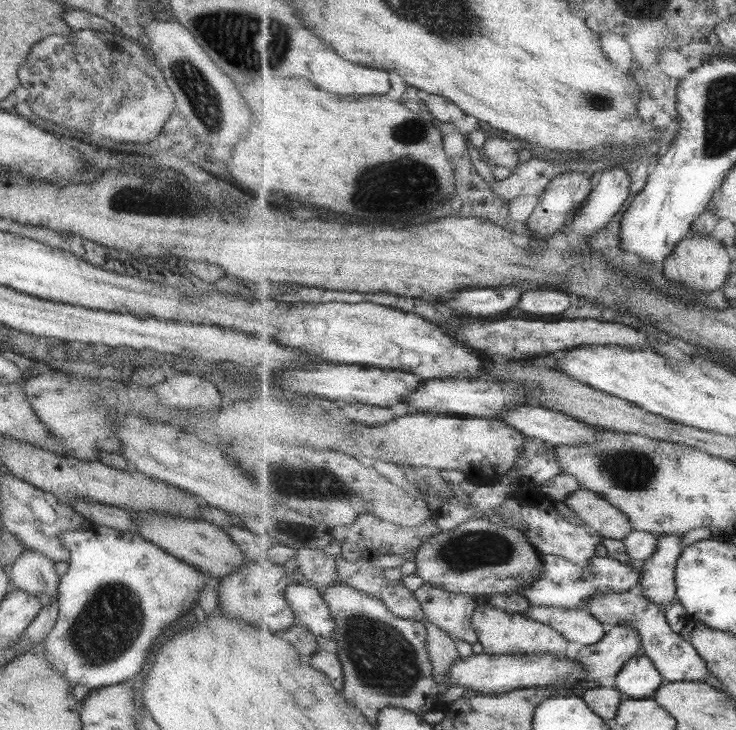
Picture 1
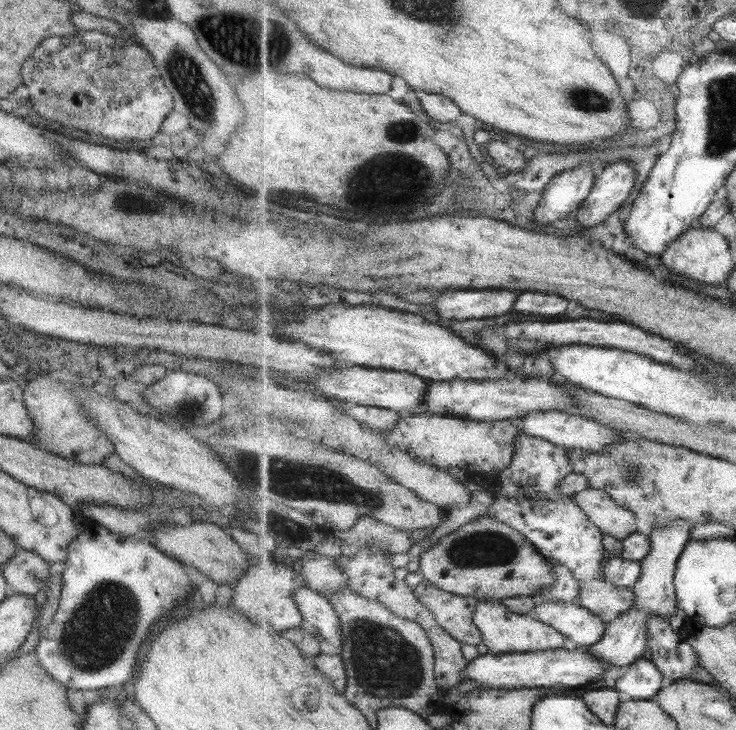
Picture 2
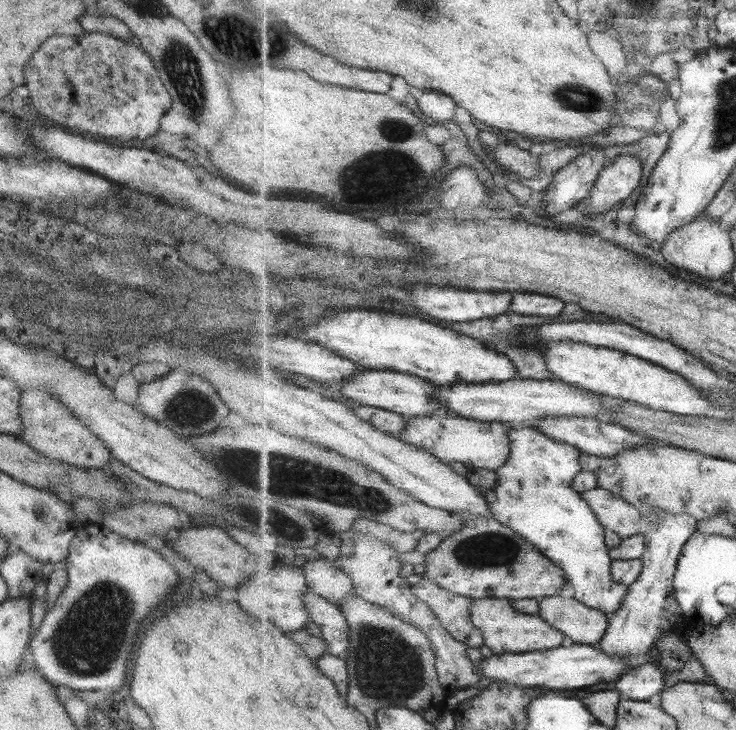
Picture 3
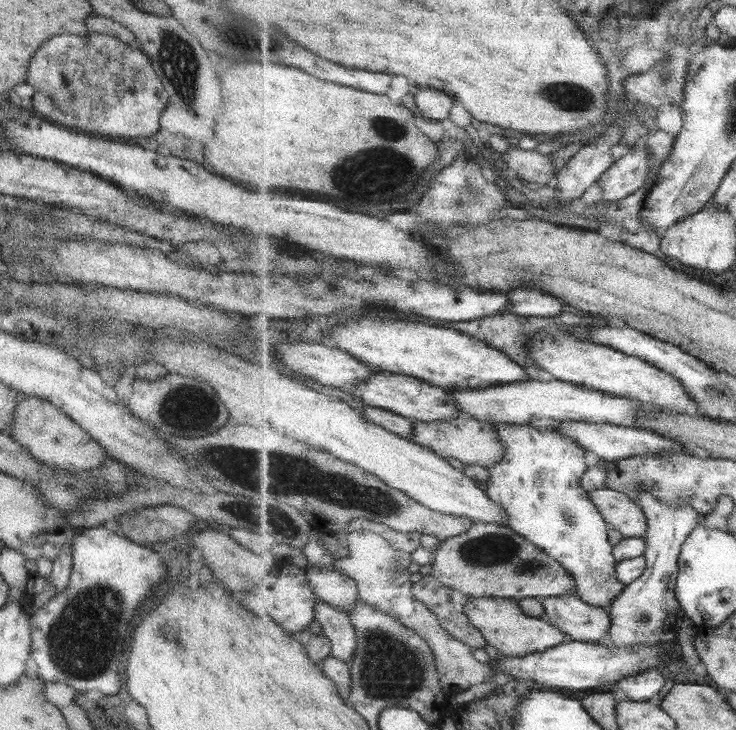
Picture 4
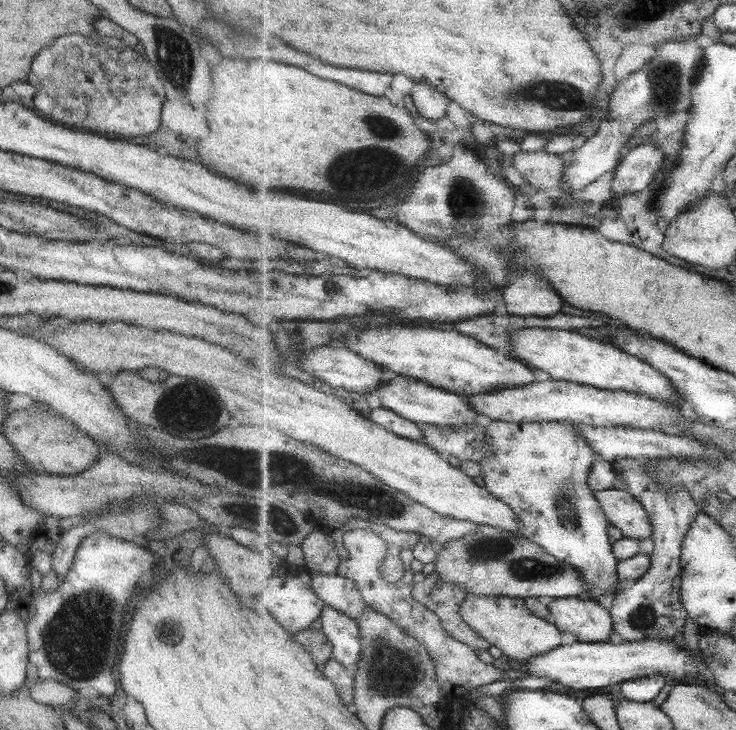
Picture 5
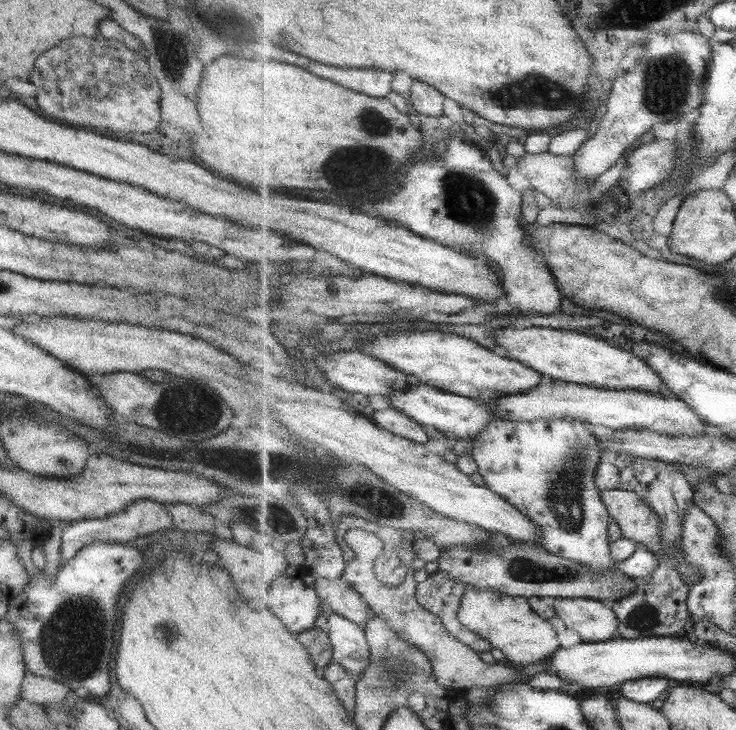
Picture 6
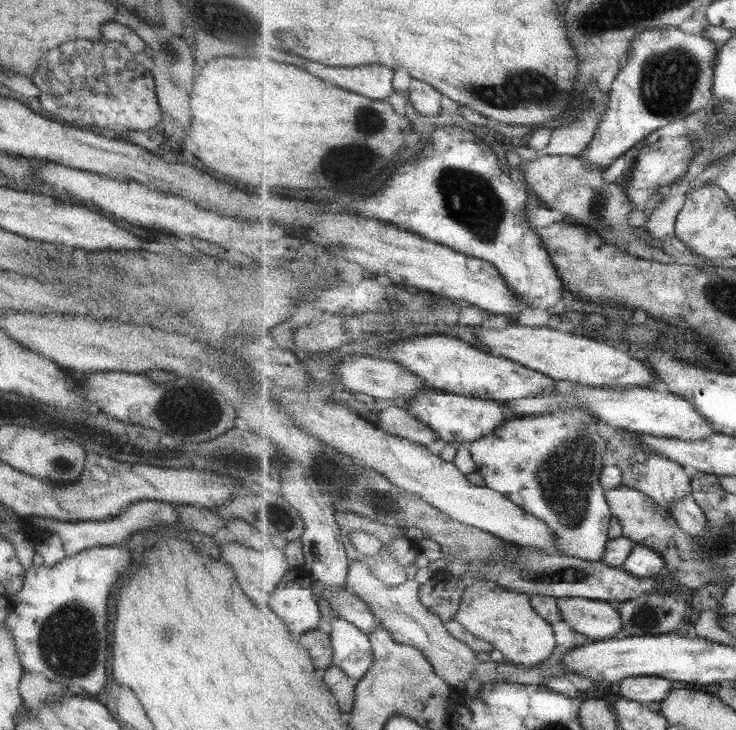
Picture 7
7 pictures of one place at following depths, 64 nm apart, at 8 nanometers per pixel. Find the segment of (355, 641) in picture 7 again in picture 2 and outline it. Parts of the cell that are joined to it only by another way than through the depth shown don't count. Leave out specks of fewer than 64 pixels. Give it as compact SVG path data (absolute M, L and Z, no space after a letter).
M307 586L295 590L293 595L301 609L303 619L309 621L324 640L327 640L335 648L342 648L341 619L329 598Z

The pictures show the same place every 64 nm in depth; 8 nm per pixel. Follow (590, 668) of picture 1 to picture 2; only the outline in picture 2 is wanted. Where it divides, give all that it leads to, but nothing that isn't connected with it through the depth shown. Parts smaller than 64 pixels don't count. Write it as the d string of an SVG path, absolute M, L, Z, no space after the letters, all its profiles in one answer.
M675 519L667 527L655 527L650 532L651 551L642 560L642 575L639 582L632 588L634 600L631 609L611 621L606 627L606 634L601 642L591 645L589 653L597 659L603 659L610 667L630 666L636 660L648 656L649 631L647 622L651 616L661 616L663 620L670 621L677 614L678 597L675 586L676 568L685 551L686 544L691 541L691 530L685 519Z

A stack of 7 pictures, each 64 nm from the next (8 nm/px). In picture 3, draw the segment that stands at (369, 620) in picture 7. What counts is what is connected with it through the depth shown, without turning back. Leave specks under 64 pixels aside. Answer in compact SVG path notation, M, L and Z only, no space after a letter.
M326 558L307 560L303 567L311 594L317 594L337 606L352 596L353 577L335 566L333 561Z

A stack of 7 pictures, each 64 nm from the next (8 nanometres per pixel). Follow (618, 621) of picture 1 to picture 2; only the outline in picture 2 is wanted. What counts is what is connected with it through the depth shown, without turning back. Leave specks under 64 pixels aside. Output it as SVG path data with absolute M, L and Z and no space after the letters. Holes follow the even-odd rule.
M523 429L520 430L515 446L511 465L499 474L500 485L498 491L495 491L493 503L487 508L487 515L519 530L540 553L567 566L581 584L576 602L603 617L605 624L615 621L633 607L635 594L632 588L619 587L605 581L605 534L579 507L573 495L563 495L557 489L565 476L574 473L570 460L571 450L543 440L543 437L529 435ZM651 616L647 622L649 631L648 657L659 667L667 683L691 678L695 666L701 666L697 652L683 640L670 621L661 616Z

